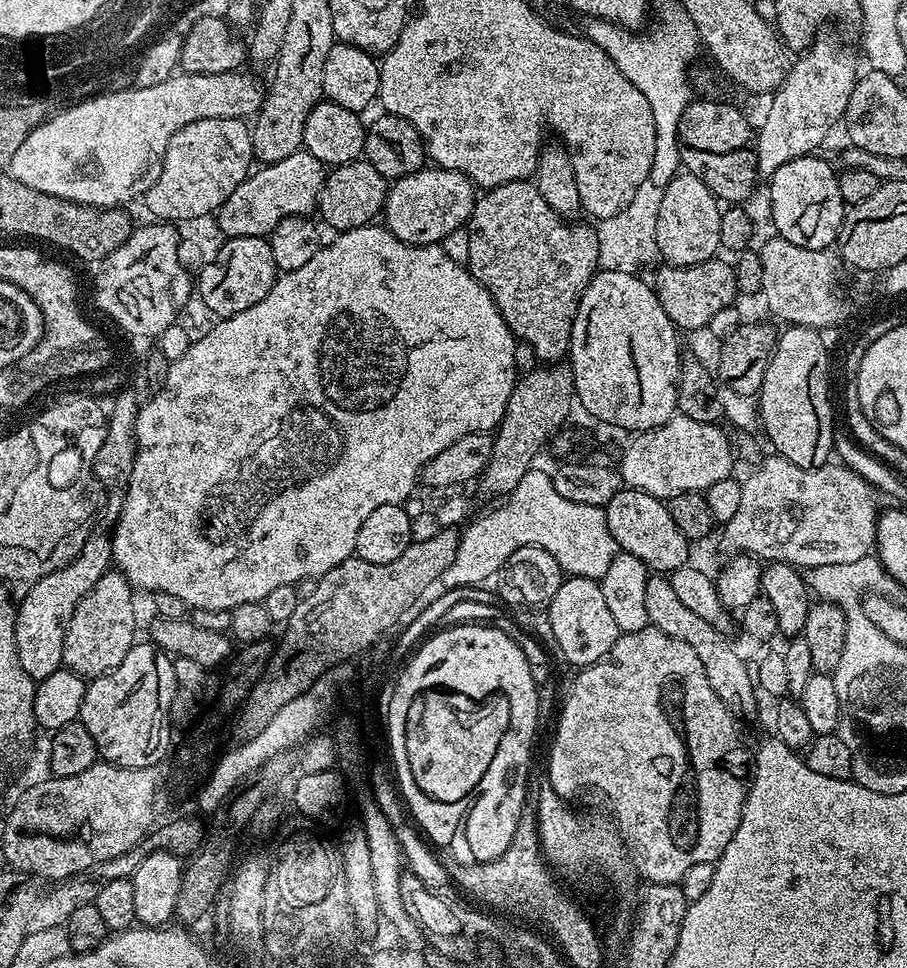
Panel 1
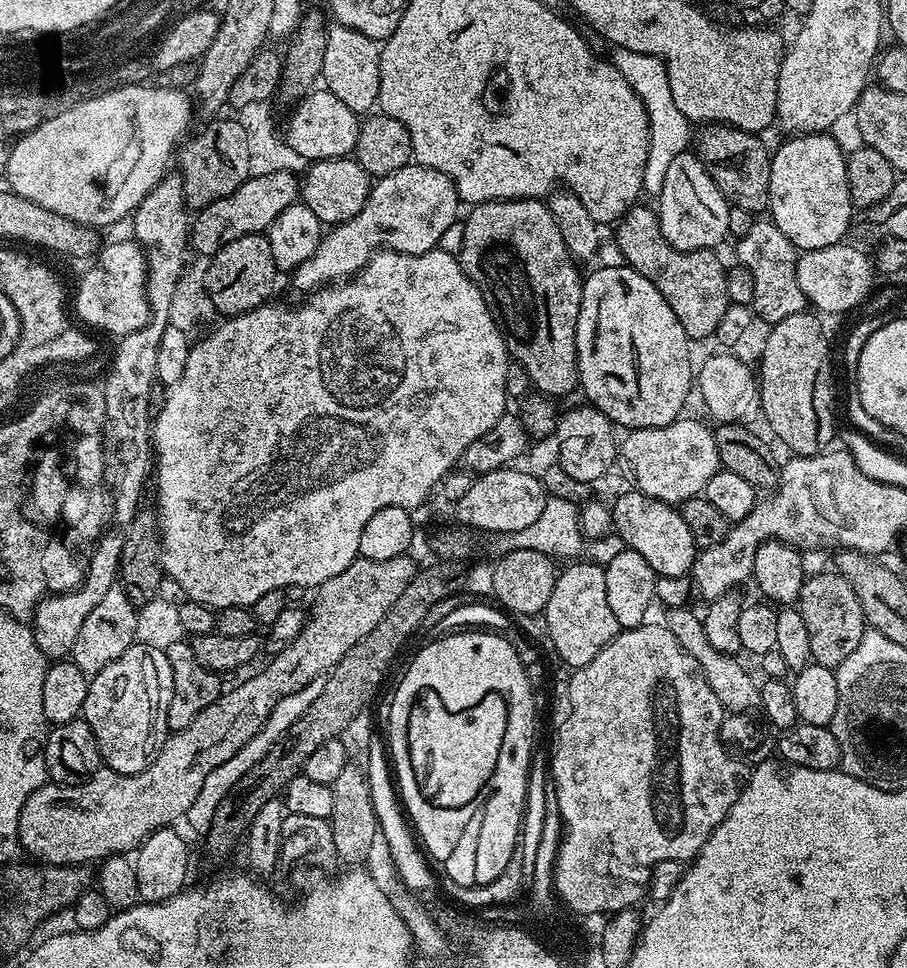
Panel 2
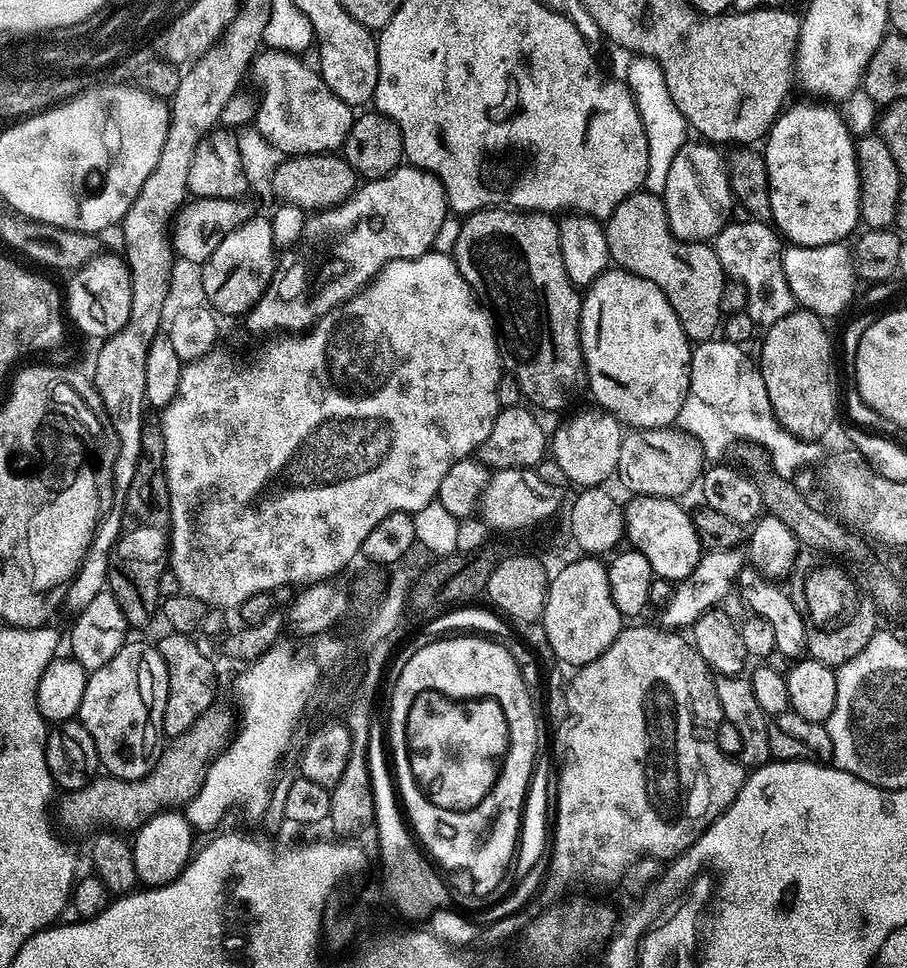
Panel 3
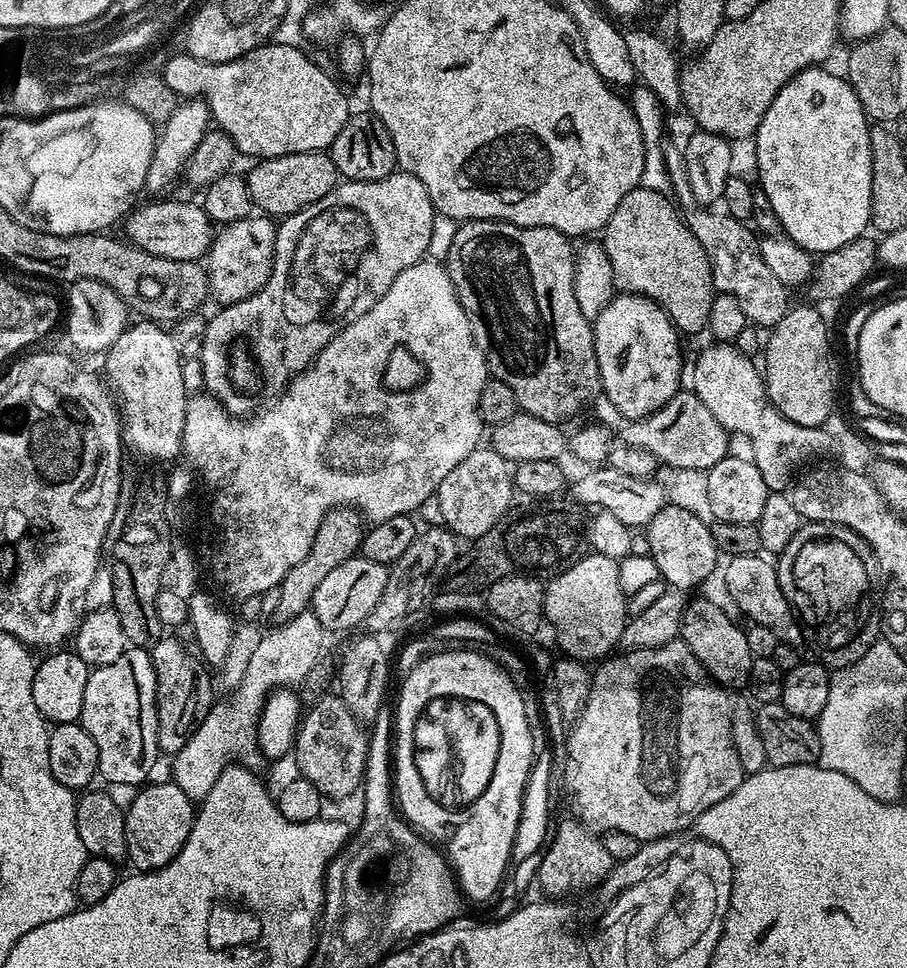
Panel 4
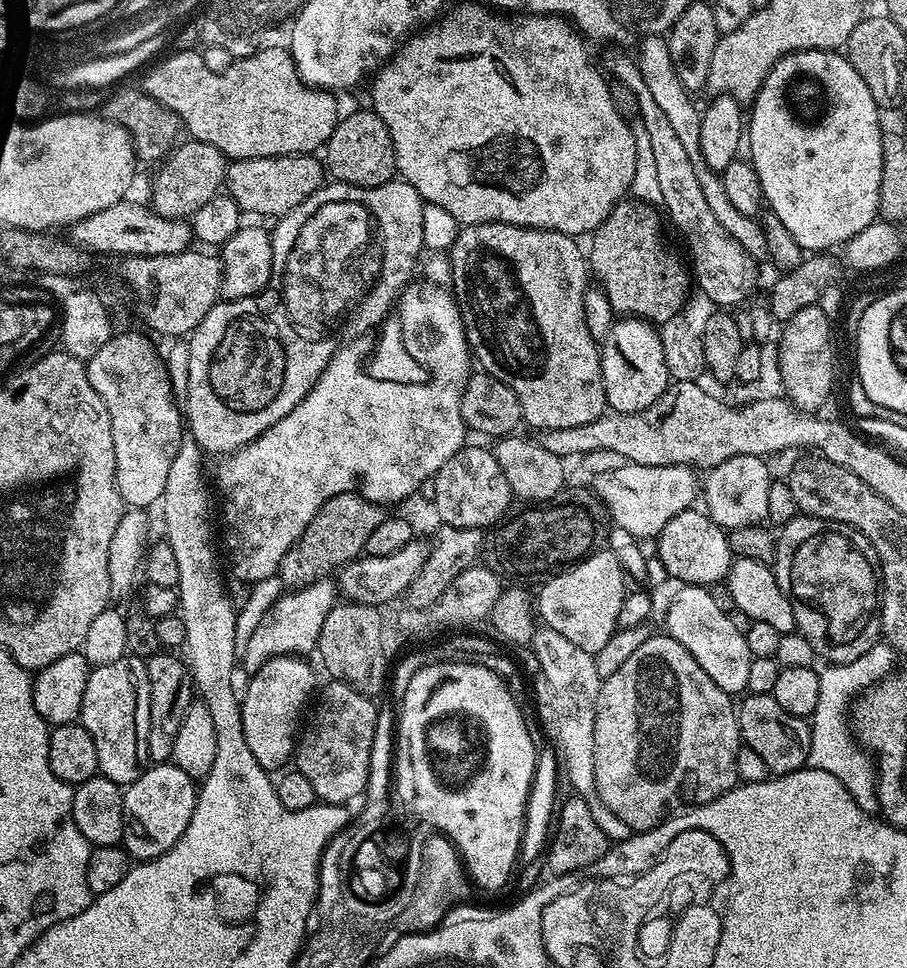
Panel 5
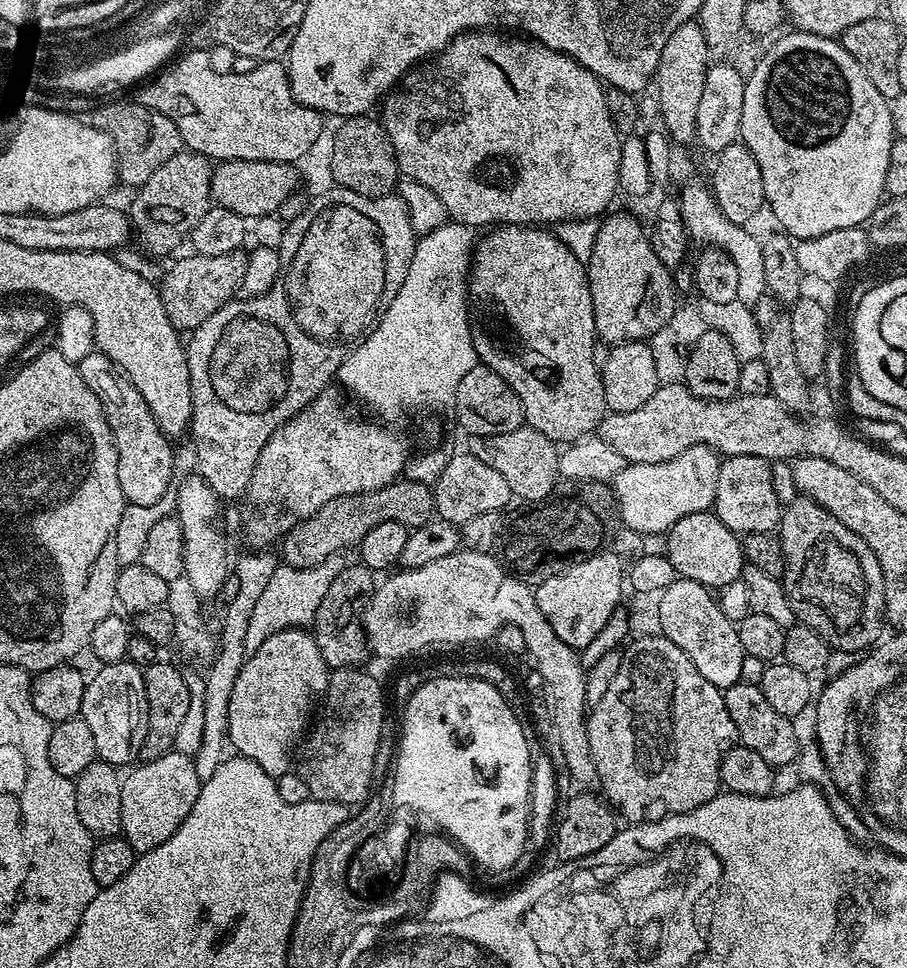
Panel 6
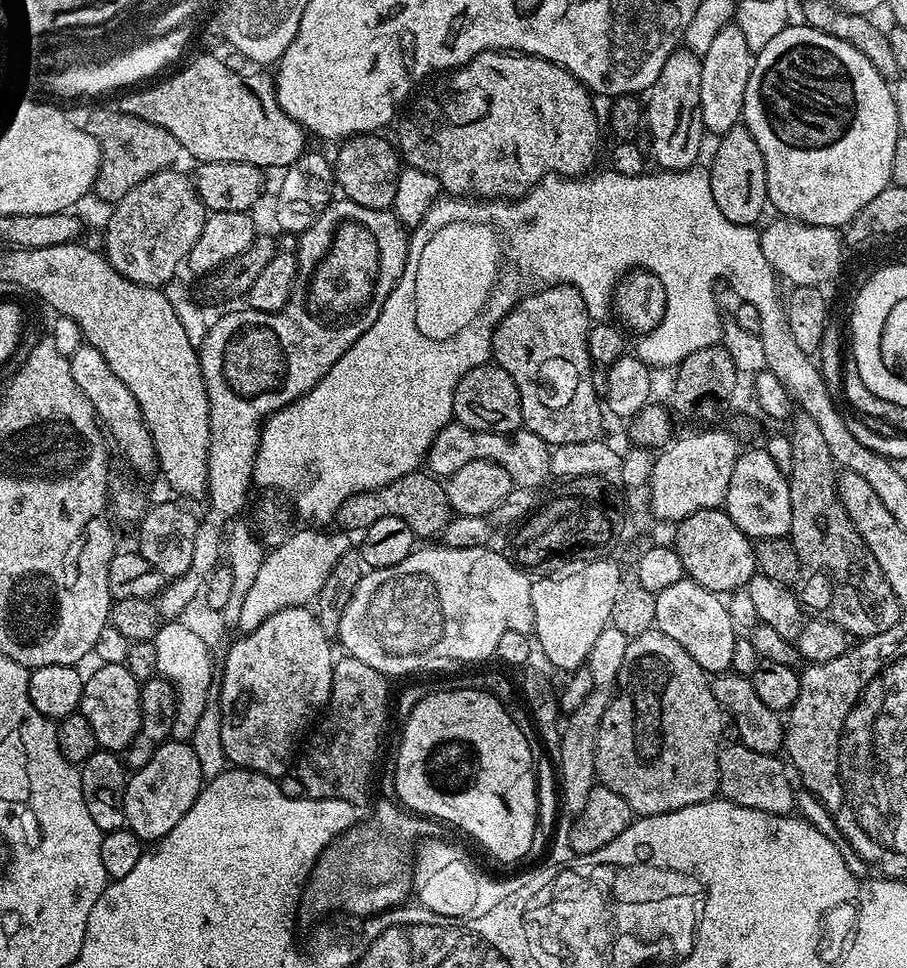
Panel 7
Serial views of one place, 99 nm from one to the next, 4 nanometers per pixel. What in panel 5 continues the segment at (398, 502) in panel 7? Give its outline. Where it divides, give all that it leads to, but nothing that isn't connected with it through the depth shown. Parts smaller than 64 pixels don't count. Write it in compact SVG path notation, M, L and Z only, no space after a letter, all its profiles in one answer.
M357 491L330 498L320 507L310 526L306 526L300 541L282 558L278 575L284 585L292 590L304 588L344 568L364 552L366 538L370 538L370 533L384 521L385 515L385 505L370 502Z

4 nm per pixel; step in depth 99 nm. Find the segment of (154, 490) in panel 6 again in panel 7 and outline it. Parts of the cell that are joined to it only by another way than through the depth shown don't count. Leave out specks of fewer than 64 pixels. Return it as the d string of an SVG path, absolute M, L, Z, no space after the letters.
M83 343L78 350L69 357L71 362L70 374L74 382L91 402L97 419L107 430L111 441L122 450L127 462L138 472L148 472L155 469L156 451L153 448L152 435L148 432L144 419L141 416L140 403L130 393L129 388L108 366L98 353L96 347Z

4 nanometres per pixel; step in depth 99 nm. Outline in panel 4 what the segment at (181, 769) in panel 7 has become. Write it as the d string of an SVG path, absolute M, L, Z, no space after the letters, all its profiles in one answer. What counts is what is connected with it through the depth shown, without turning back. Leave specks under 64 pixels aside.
M171 782L151 784L137 791L141 792L133 798L132 805L127 805L124 813L127 859L132 860L133 869L142 872L154 872L178 855L190 834L194 819L194 802L182 794L179 786Z

